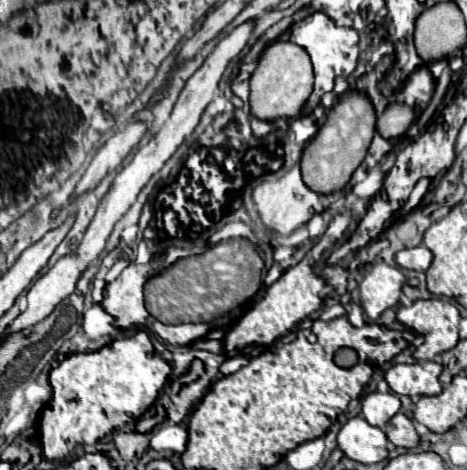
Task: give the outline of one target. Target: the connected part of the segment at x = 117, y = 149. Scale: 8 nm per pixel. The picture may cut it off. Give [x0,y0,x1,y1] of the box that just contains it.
[74,121,146,197]

